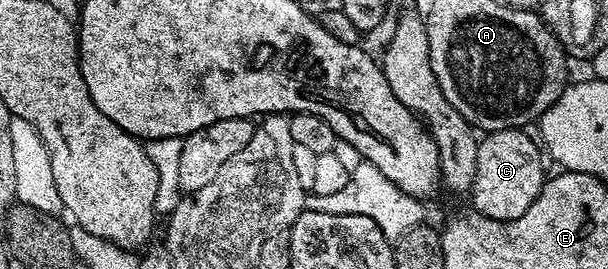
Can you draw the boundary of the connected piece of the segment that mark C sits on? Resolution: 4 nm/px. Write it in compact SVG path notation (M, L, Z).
M520 128L494 130L479 139L478 172L474 172L474 184L470 191L471 209L475 213L490 220L513 222L526 212L526 208L530 208L530 204L534 204L546 181L545 159L537 139L524 133L528 132Z

